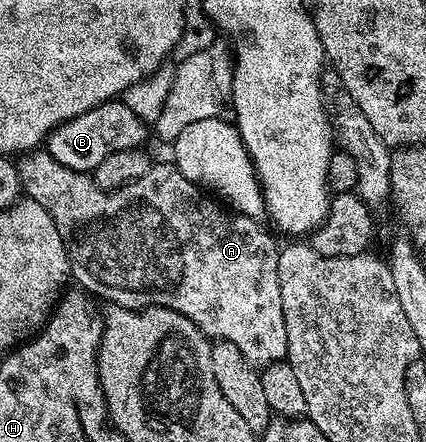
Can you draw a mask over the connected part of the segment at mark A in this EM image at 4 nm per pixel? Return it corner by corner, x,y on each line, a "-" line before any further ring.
45,148
22,153
17,171
24,197
41,204
55,222
69,257
72,281
80,289
129,310
140,312
146,306
165,306
179,312
190,318
206,338
235,344
254,368
268,368
288,355
277,275
279,246
258,219
226,212
169,160
158,161
145,175
115,190
100,187
88,173
63,168

